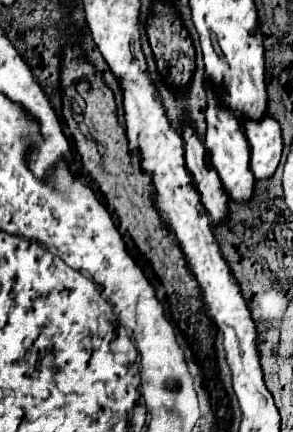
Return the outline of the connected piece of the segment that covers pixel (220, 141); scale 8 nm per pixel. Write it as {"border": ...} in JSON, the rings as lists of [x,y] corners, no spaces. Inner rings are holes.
{"border":[[[205,83],[205,91],[207,91],[205,147],[209,151],[209,165],[219,173],[227,195],[239,203],[247,203],[253,195],[255,177],[249,169],[249,143],[243,133],[241,121],[237,119],[237,115],[229,115],[229,111],[225,111],[225,107],[217,107],[217,99],[213,99],[213,91],[209,91],[209,83]]]}

